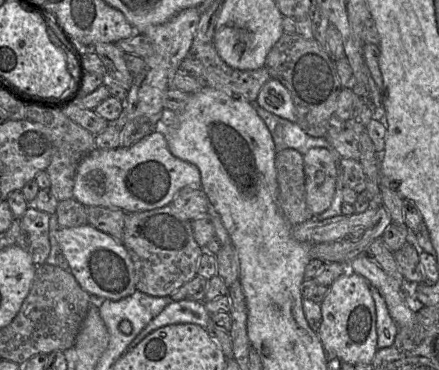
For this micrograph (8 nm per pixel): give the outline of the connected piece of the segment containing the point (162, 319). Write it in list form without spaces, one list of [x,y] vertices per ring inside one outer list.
[[[173,301],[137,335],[126,352],[158,328],[180,323],[193,323],[205,328],[209,319],[210,313],[203,301]]]

